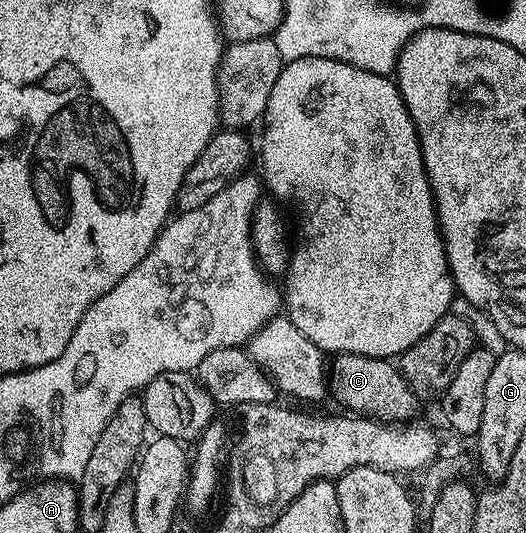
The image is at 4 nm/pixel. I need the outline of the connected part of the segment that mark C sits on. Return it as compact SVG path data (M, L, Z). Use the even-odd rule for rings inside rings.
M339 353L337 356L333 358L329 362L328 365L328 393L331 398L335 397L336 400L339 401L340 404L343 405L343 410L349 411L354 415L361 415L364 417L372 417L383 423L405 423L411 418L415 416L414 413L418 409L418 405L420 405L419 398L415 397L414 392L410 390L410 385L406 382L405 379L402 378L402 370L399 368L397 364L393 360L387 359L385 357L365 357L364 355L360 355L359 353Z

